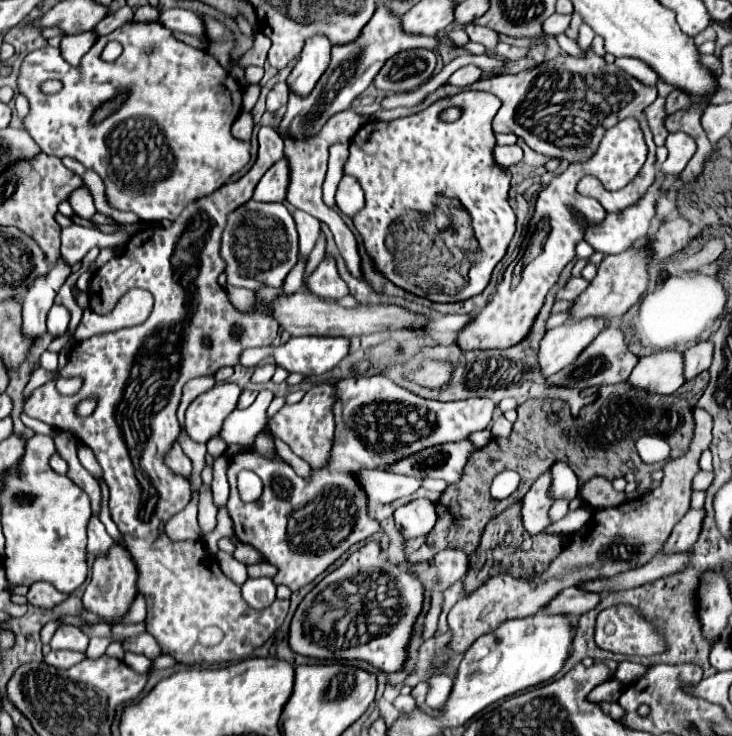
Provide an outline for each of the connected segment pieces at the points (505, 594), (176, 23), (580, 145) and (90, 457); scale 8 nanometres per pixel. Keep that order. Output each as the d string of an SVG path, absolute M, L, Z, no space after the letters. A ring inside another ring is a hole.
M702 408L695 409L694 420L695 431L688 452L664 464L664 478L650 494L628 504L596 510L592 514L590 526L574 532L568 538L562 554L552 560L550 568L540 578L524 582L512 578L510 574L500 574L490 578L476 592L456 602L454 608L448 612L448 628L452 632L452 642L448 644L448 648L456 654L462 654L472 646L478 636L494 632L502 622L542 612L542 608L548 606L548 602L568 586L580 586L596 578L612 578L616 574L650 562L666 542L676 522L680 522L680 518L688 512L692 494L690 482L700 472L701 454L709 448L712 441L713 423L709 423L713 422L712 415Z
M170 8L164 10L160 14L160 24L166 26L172 32L182 32L188 36L196 36L204 42L204 46L210 46L210 40L206 38L206 30L204 30L204 22L200 16L196 16L194 12L182 10L182 8Z
M588 50L586 58L560 56L552 62L544 62L514 76L508 74L482 78L472 84L472 90L490 92L502 100L502 108L494 118L494 132L512 132L532 150L568 162L588 162L596 154L608 128L618 124L622 118L636 118L646 136L648 160L640 174L628 184L628 190L624 190L624 206L638 202L654 182L656 144L652 140L644 108L654 102L656 88L646 88L614 64L606 64L602 58L594 58L592 50ZM590 92L594 98L588 96Z
M80 446L80 448L78 448L78 460L82 462L82 466L84 466L94 478L100 478L100 476L102 476L102 470L100 470L100 466L98 466L92 450L88 450L86 446Z

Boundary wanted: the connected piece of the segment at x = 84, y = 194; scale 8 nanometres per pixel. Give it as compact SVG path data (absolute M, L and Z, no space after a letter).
M84 186L84 190L74 190L72 192L72 198L68 198L72 210L80 216L80 218L92 218L96 214L96 208L94 208L94 200L92 200L92 194L90 190Z

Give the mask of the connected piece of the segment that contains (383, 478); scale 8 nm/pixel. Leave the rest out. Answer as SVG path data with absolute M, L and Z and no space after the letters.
M356 470L354 474L360 488L368 494L368 502L394 502L398 498L410 496L420 488L420 480L412 476L398 476L382 470Z

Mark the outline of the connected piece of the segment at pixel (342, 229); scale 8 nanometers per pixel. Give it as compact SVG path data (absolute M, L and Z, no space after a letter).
M322 130L320 136L314 136L314 140L310 138L308 142L292 142L292 140L284 140L286 148L284 148L284 156L286 158L296 158L300 168L298 170L292 170L292 164L290 164L290 186L288 186L288 198L290 204L294 204L296 208L312 214L314 218L318 218L320 222L326 222L328 228L332 230L334 234L334 240L338 244L338 250L342 254L342 258L346 260L346 266L350 270L350 274L354 278L364 278L362 274L362 264L360 264L360 254L358 254L358 242L352 234L352 230L344 224L344 220L340 218L340 214L336 210L332 210L330 206L324 204L322 200L322 182L324 182L324 176L326 176L326 170L328 170L328 150L332 144L336 142L348 142L352 136L344 136L344 134L336 134L336 130Z

